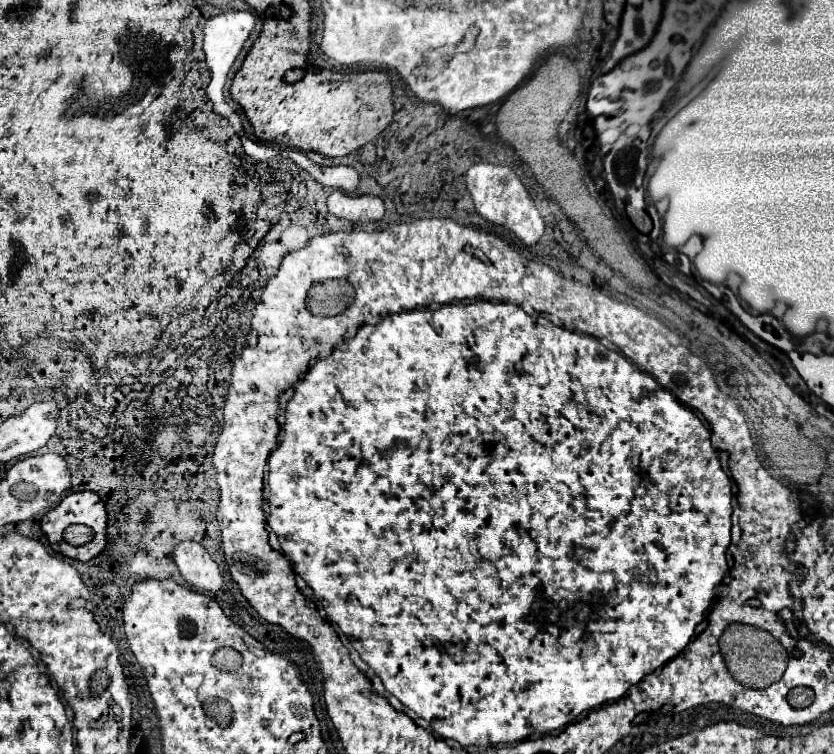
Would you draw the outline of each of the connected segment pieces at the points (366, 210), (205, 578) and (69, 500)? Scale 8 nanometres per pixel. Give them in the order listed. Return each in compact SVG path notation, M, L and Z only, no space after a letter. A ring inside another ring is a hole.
M334 190L328 196L328 210L350 222L376 222L384 216L384 202L378 196L352 196Z
M192 540L180 542L174 548L172 558L180 574L192 588L200 592L218 592L222 588L224 582L222 582L220 570L202 544L192 542Z
M74 492L74 494L68 494L56 508L52 508L50 512L46 512L46 516L42 518L40 522L42 526L42 532L46 534L52 550L56 550L58 554L62 556L68 556L72 560L78 560L78 562L88 562L92 560L94 556L98 556L104 546L106 546L106 508L104 508L104 502L100 500L98 494L94 492ZM70 524L84 524L84 526L90 526L94 530L94 536L88 544L84 546L70 546L64 538L62 538L62 532L70 526Z

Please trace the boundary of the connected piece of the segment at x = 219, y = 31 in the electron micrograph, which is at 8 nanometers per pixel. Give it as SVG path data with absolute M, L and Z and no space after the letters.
M228 12L228 14L220 14L220 16L214 16L210 18L206 24L204 24L204 54L206 54L206 64L212 72L212 80L210 80L210 86L208 86L208 98L212 100L214 104L214 112L224 116L232 128L236 132L242 130L242 120L240 116L234 112L234 108L226 102L226 96L224 96L224 86L226 86L226 80L228 80L228 72L234 64L234 60L238 58L238 54L242 52L246 40L250 38L252 30L256 26L256 18L252 12Z

